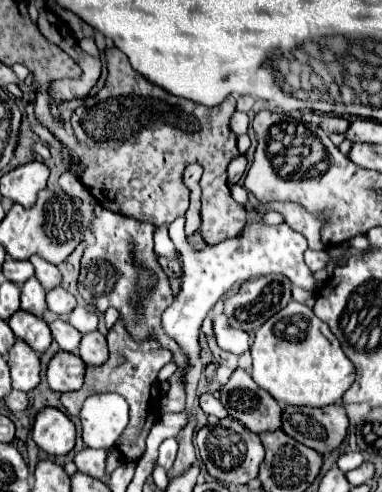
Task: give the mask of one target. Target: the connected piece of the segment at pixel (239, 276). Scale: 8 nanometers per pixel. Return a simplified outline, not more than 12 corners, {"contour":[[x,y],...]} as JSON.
{"contour":[[185,217],[169,225],[183,283],[163,313],[189,365],[199,327],[235,285],[281,273],[301,289],[305,237],[281,223],[193,251]]}

